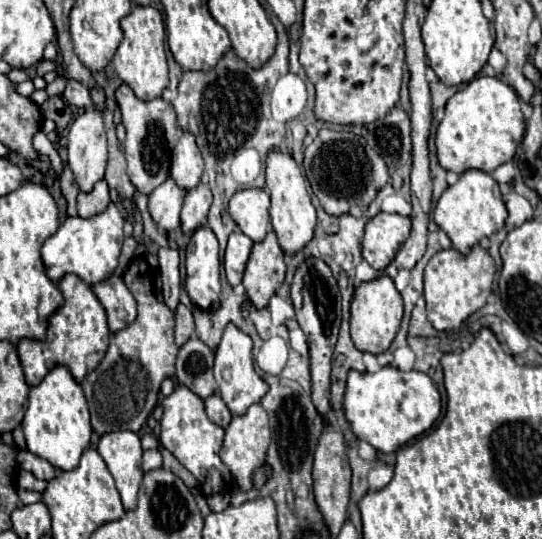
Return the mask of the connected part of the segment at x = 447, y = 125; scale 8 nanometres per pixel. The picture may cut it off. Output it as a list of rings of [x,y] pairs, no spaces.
[[[476,77],[446,103],[446,113],[436,133],[438,163],[458,175],[468,169],[492,173],[498,165],[512,161],[522,137],[524,115],[516,91],[496,77]]]

